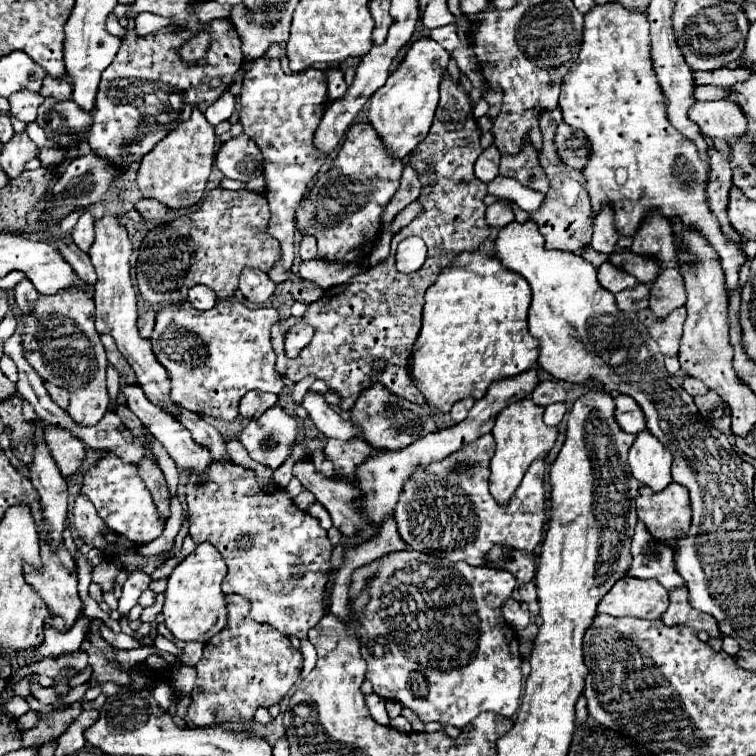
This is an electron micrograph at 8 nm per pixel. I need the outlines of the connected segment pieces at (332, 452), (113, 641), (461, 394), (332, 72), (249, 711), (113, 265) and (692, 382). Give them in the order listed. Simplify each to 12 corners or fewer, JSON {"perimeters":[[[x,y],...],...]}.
{"perimeters":[[[328,440],[326,458],[338,476],[354,480],[356,466],[372,454],[366,440]],[[101,622],[100,634],[117,649],[143,647],[134,637],[113,632]],[[464,252],[426,290],[410,374],[450,412],[538,360],[530,286]],[[324,70],[328,78],[328,96],[346,94],[344,76],[340,70]],[[226,594],[188,706],[194,726],[278,704],[302,652]],[[114,214],[96,222],[96,330],[116,340],[148,400],[170,376],[138,332],[132,244]],[[686,378],[682,388],[690,396],[706,394],[706,384],[696,378]]]}

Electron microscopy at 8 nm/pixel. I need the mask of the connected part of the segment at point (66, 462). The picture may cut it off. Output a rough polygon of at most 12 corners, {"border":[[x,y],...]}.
{"border":[[46,428],[44,440],[64,478],[80,470],[86,446],[70,432]]}

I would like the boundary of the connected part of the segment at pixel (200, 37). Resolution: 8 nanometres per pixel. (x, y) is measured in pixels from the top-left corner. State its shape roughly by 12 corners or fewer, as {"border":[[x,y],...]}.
{"border":[[210,32],[192,36],[178,56],[184,62],[198,62],[210,50]]}

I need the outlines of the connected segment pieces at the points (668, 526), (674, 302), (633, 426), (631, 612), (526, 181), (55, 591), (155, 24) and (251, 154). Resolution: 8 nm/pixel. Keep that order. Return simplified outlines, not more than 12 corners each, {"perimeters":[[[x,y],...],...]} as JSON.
{"perimeters":[[[678,482],[662,492],[642,486],[638,520],[676,550],[690,530],[690,496]],[[676,266],[662,268],[650,284],[650,308],[666,316],[686,304]],[[616,396],[616,422],[622,430],[646,430],[646,418],[630,396]],[[620,578],[600,600],[610,616],[660,618],[668,590],[656,580]],[[528,142],[502,156],[500,174],[546,194],[550,180]],[[40,544],[42,572],[26,566],[26,582],[66,628],[82,600],[70,552]],[[142,12],[134,20],[138,36],[152,34],[168,26],[166,18]],[[240,134],[222,144],[216,166],[246,184],[262,174],[262,154]]]}

